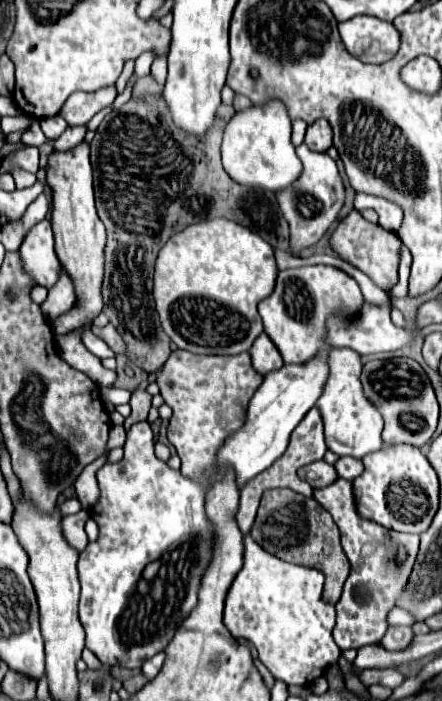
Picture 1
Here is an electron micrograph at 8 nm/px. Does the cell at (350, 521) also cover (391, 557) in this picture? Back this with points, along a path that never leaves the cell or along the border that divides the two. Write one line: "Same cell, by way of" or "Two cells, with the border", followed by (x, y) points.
Same cell, by way of (367, 538)

